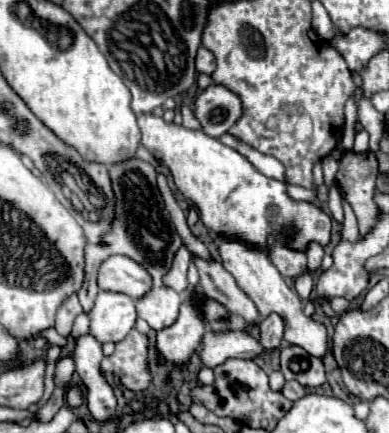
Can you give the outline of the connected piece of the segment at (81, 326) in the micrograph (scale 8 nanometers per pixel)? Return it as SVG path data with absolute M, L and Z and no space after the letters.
M81 312L77 318L75 318L75 324L73 324L73 338L77 338L79 334L85 334L85 332L89 332L89 318L87 318L87 314L85 312Z

